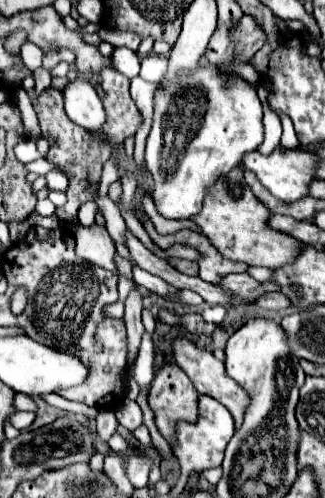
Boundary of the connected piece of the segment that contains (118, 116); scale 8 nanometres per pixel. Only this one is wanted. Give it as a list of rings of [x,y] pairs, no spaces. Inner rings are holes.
[[[110,68],[102,70],[100,78],[102,78],[102,90],[106,92],[102,102],[104,102],[104,110],[106,110],[108,120],[100,128],[100,132],[94,132],[94,134],[96,136],[106,134],[108,142],[112,146],[114,144],[124,146],[124,140],[128,136],[134,136],[138,126],[142,124],[142,116],[140,116],[134,100],[130,98],[130,92],[128,92],[130,80],[124,74],[110,70]]]

